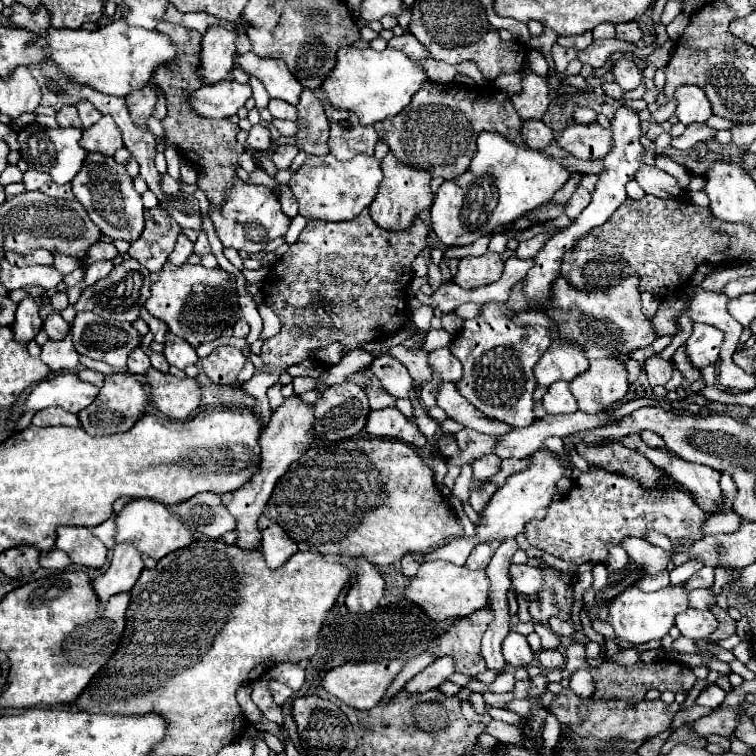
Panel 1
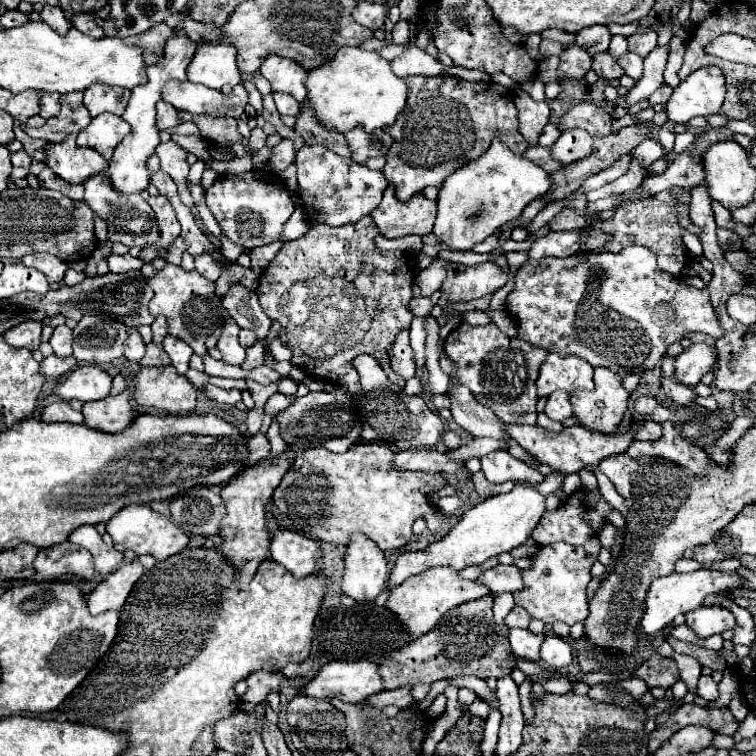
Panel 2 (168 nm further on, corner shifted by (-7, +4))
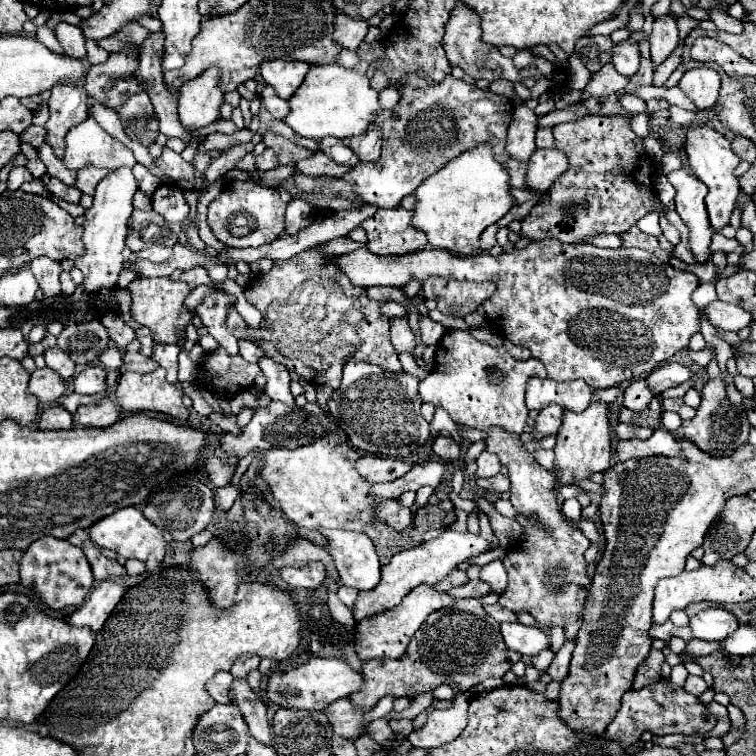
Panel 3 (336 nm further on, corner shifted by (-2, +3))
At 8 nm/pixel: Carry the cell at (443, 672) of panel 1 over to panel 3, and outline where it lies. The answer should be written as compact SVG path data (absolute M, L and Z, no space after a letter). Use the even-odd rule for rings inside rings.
M341 698L325 708L325 714L329 718L329 726L337 736L351 738L361 732L361 722L363 722L363 712L357 712L353 704L349 704L347 698Z

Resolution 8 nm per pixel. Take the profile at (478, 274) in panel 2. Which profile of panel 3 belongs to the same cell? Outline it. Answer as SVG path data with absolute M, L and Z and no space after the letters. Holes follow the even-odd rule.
M429 278L423 284L423 296L437 302L437 310L447 316L465 318L475 312L495 292L493 282L465 282Z

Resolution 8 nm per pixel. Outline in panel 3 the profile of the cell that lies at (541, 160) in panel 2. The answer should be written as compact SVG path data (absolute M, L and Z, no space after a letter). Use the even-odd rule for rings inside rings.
M507 160L503 168L509 172L509 186L511 188L523 188L525 186L525 174L527 174L527 162L517 162L517 160Z

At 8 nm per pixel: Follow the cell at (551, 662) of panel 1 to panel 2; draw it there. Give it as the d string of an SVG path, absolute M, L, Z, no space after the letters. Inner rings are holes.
M546 635L544 643L542 643L540 659L542 659L544 667L550 667L550 669L558 671L558 669L564 669L572 663L572 649L562 637Z

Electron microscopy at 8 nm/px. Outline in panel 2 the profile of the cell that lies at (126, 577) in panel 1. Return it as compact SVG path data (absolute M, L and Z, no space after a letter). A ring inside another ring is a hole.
M138 559L124 563L118 567L116 573L110 573L104 581L100 581L88 597L88 609L92 615L100 615L110 609L120 609L126 603L128 593L132 591L134 583L142 577L144 567Z

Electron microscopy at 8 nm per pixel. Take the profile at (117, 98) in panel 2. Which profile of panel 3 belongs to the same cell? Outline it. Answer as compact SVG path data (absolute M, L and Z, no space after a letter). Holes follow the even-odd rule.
M121 48L109 56L109 60L101 66L91 66L85 76L85 90L91 98L101 104L117 110L127 98L137 94L141 88L137 80L123 80L125 74L133 76L129 70L139 68L139 50L137 48Z

